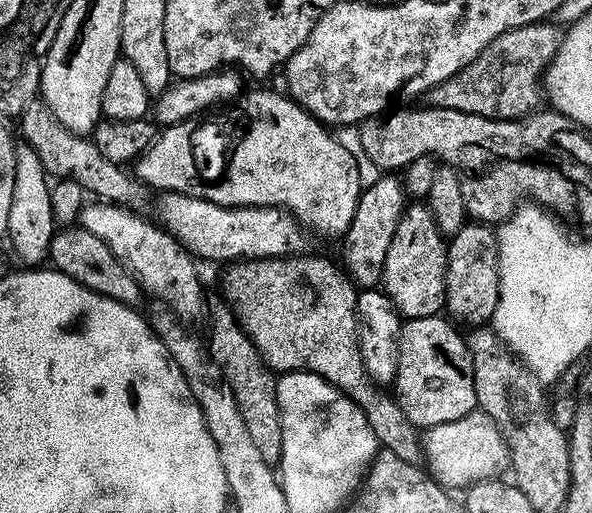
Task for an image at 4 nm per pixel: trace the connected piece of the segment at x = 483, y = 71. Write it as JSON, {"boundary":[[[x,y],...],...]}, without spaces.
{"boundary":[[[542,21],[507,29],[487,44],[474,60],[463,65],[457,75],[450,76],[431,89],[425,95],[426,104],[430,108],[465,111],[466,114],[485,115],[486,118],[495,120],[518,120],[536,112],[540,108],[540,101],[543,101],[542,82],[539,78],[551,64],[562,41],[560,30],[557,31],[551,23]]]}

